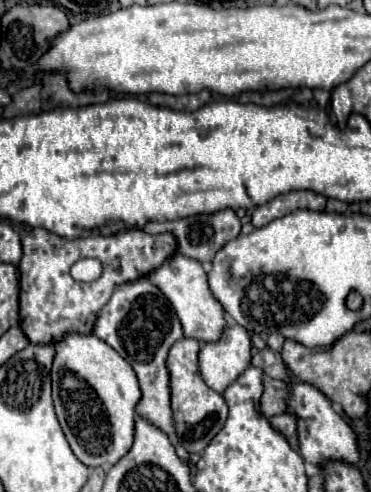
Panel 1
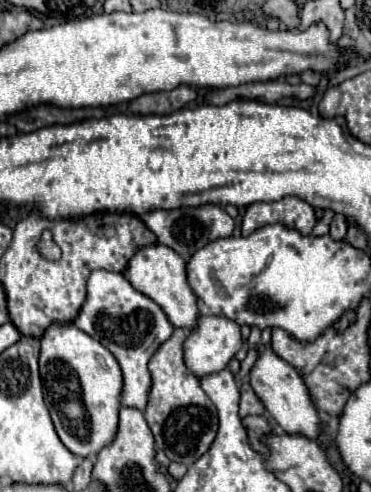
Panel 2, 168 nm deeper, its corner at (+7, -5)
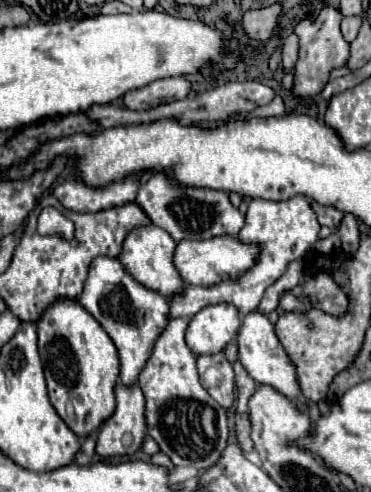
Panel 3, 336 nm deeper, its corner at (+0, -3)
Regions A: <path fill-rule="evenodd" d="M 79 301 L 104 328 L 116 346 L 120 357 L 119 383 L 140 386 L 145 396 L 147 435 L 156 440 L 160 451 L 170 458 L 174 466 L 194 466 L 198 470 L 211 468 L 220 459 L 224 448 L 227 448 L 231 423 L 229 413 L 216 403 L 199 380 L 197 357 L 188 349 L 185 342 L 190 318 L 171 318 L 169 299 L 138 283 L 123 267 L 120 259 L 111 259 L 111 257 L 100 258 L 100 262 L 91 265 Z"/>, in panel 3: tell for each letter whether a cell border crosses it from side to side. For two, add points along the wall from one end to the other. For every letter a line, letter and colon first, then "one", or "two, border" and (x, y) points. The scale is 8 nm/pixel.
A: two, border (171, 318), (152, 344), (151, 354), (139, 373), (138, 383)

